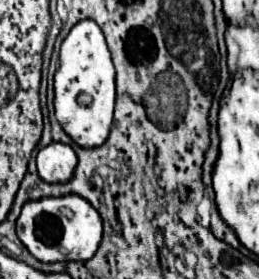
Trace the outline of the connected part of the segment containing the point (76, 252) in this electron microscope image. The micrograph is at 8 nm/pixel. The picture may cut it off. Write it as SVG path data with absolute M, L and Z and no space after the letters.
M69 193L63 197L45 197L27 201L17 219L17 235L31 255L43 263L53 261L87 261L95 255L101 235L103 219L99 211L81 195Z

